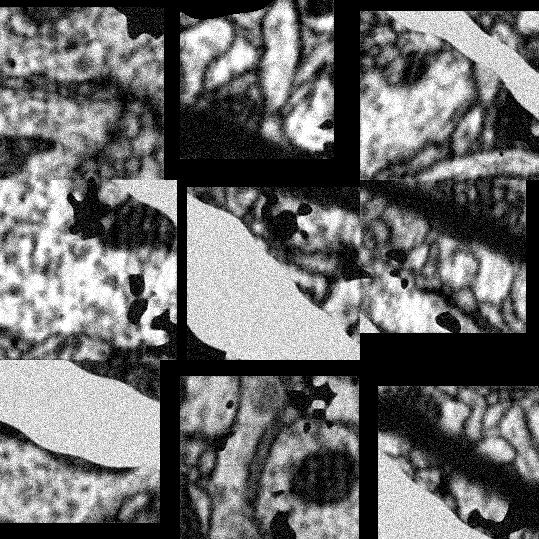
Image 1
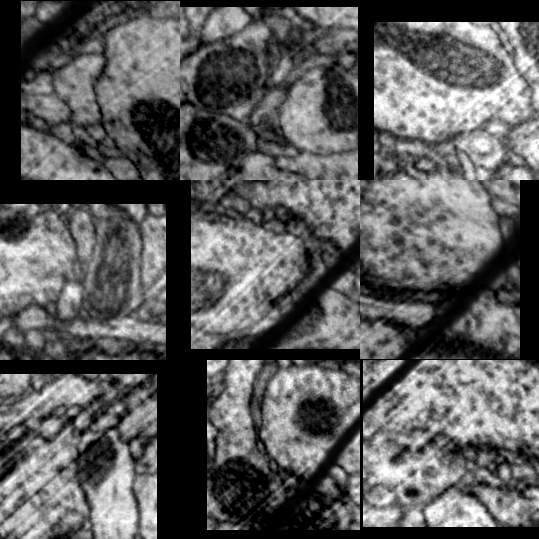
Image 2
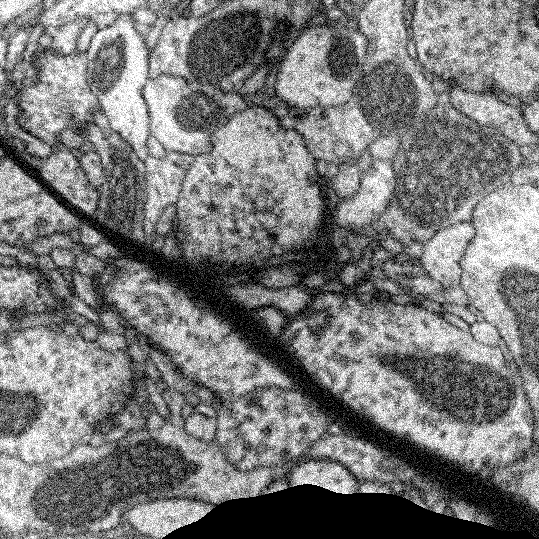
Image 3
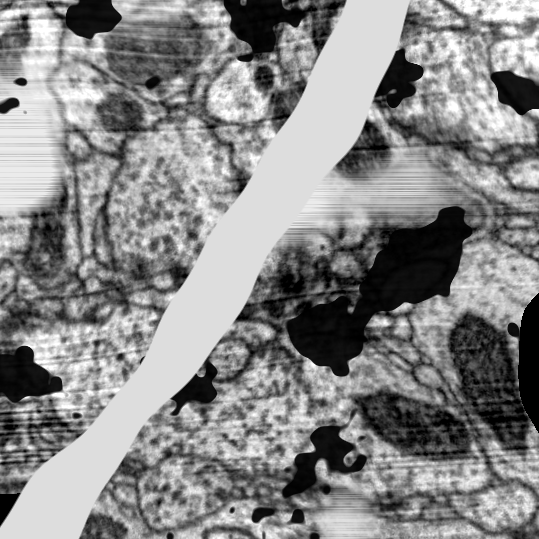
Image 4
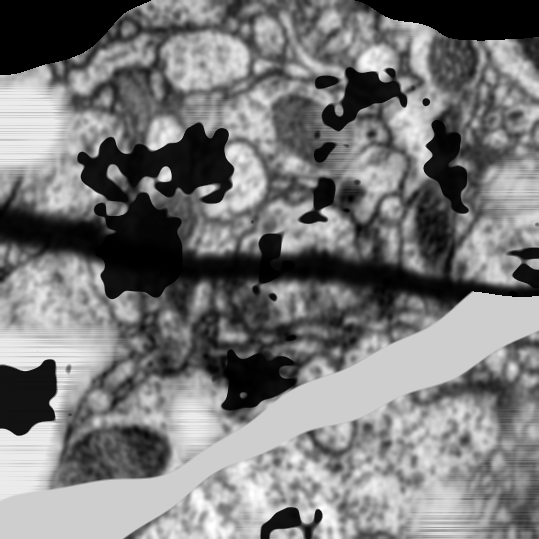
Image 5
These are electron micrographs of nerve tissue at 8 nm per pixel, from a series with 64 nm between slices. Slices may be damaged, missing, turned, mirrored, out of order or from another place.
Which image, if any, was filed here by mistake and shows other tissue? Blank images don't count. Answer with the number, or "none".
none

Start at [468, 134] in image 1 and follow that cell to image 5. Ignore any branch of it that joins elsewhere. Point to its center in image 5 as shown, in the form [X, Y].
[531, 357]

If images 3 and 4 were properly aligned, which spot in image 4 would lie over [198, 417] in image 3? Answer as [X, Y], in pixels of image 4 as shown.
[120, 486]

